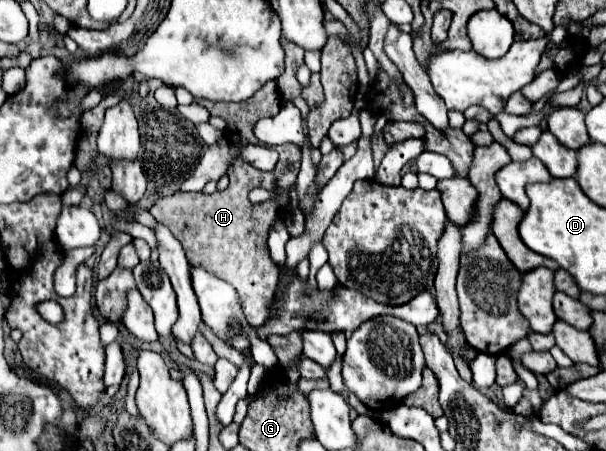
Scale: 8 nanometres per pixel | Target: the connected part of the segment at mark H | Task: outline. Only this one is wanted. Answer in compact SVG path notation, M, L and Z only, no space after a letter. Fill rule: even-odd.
M287 143L287 145L277 145L277 153L279 153L279 163L277 163L277 169L273 169L273 171L269 171L269 173L263 173L263 171L259 171L259 169L253 169L253 167L251 167L251 165L247 165L247 162L243 162L243 160L237 159L237 161L235 161L235 163L233 163L233 165L231 165L231 167L229 167L229 169L228 169L227 174L229 177L230 184L225 191L216 192L211 195L205 195L202 192L178 191L170 197L165 197L163 199L159 199L153 205L153 207L151 207L151 209L149 209L149 211L151 211L151 215L153 215L153 217L155 217L155 219L157 219L157 221L159 221L159 223L163 223L163 225L165 225L165 227L169 227L169 231L171 231L171 233L173 233L173 235L175 235L175 237L177 237L177 239L179 239L179 241L181 241L181 245L183 245L183 249L185 249L185 255L187 255L187 259L189 259L189 263L191 263L191 265L193 265L193 267L197 267L197 265L201 265L201 267L205 267L205 269L207 269L207 271L209 271L209 273L211 273L211 275L215 275L215 277L219 277L219 279L223 279L223 281L227 281L227 283L229 283L229 285L233 285L233 287L235 287L235 291L237 291L237 293L239 293L239 301L241 301L241 307L243 307L243 313L245 313L245 319L247 319L247 323L249 323L249 325L251 325L251 327L259 327L259 325L263 325L263 323L265 323L265 319L267 319L267 303L271 303L271 299L273 299L273 295L275 295L275 289L277 289L277 283L279 283L279 267L277 267L277 265L275 265L275 263L273 263L273 261L271 261L269 249L267 249L267 237L269 237L269 229L271 229L271 227L273 227L273 225L275 225L275 221L277 221L277 219L279 219L279 209L281 209L281 207L279 207L279 203L277 203L277 199L275 199L275 197L277 197L277 195L281 195L281 193L283 193L283 191L287 191L287 189L291 189L291 187L293 187L293 185L295 185L295 179L297 179L297 173L299 173L299 169L297 169L297 161L299 161L299 165L301 165L301 147L297 147L297 145L291 145L291 143ZM255 187L263 187L263 189L267 189L267 191L273 191L273 193L275 193L275 197L273 197L273 199L269 199L269 201L265 201L265 203L259 203L259 205L255 205L255 203L251 203L251 201L249 201L249 191L251 191L251 189L255 189ZM195 217L199 217L199 219L201 219L201 221L199 221L199 223L195 223L195 221L193 221L193 219L195 219Z

